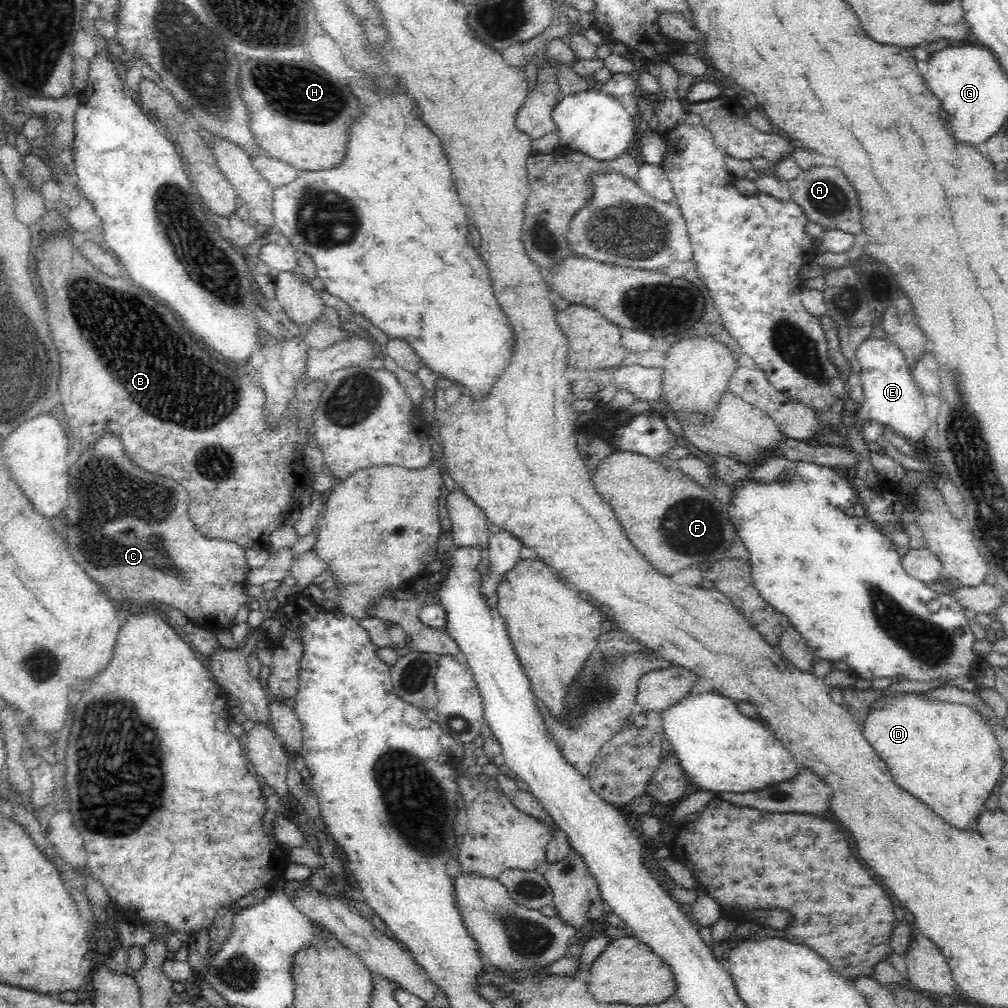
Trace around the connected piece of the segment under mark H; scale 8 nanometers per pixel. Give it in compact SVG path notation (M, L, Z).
M248 60L240 68L242 100L249 110L249 125L265 154L286 162L299 171L319 171L336 168L348 152L349 128L363 113L360 101L346 83L328 75L326 70L310 62L294 60Z

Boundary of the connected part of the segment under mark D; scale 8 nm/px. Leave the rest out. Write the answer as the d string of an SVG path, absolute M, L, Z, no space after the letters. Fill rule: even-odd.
M899 693L885 701L885 707L877 711L872 710L867 716L862 729L866 740L888 765L896 784L908 790L918 800L926 802L954 828L962 831L972 828L972 824L977 824L979 816L986 810L984 804L990 798L992 790L996 788L1006 763L989 723L973 707L926 701L916 693Z

